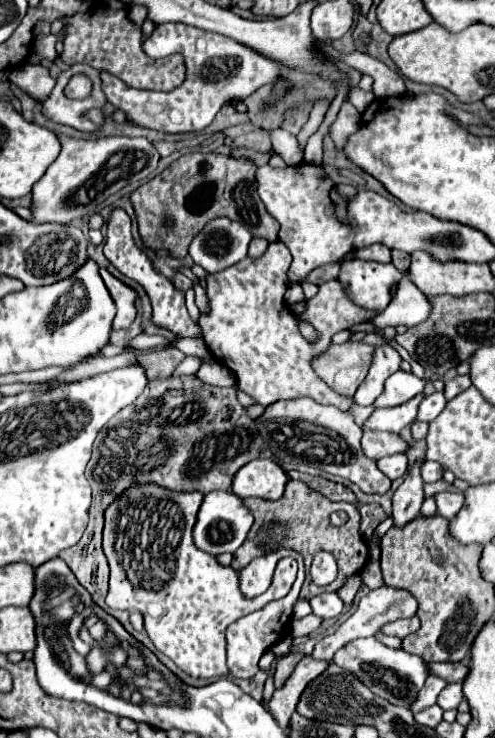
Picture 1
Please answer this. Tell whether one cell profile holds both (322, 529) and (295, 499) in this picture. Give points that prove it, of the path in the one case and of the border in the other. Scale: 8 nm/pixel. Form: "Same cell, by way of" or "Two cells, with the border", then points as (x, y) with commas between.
Same cell, by way of (294, 527)

